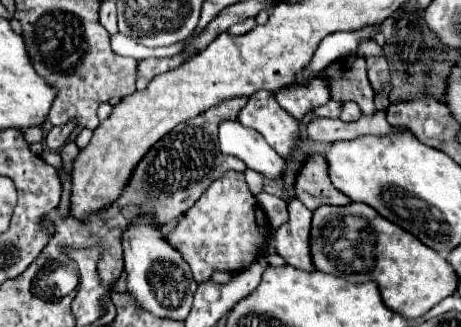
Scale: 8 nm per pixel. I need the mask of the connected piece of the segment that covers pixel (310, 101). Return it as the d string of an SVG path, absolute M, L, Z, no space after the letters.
M313 78L307 86L285 86L275 92L277 102L297 120L301 120L315 106L323 106L329 100L327 82Z

